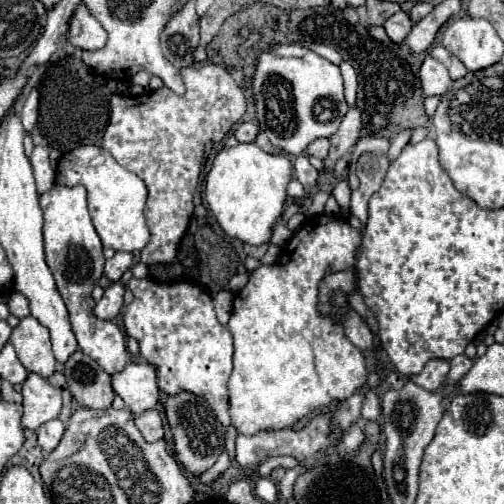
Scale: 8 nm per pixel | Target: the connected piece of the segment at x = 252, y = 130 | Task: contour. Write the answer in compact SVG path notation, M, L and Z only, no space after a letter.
M242 122L236 128L234 136L238 138L238 142L254 142L256 136L258 136L258 126L254 122Z

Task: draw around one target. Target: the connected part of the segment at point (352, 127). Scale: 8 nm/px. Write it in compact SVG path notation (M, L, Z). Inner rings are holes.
M350 108L346 118L342 118L342 124L340 124L338 132L330 138L330 152L328 152L328 158L324 160L328 170L334 168L338 158L342 158L350 152L350 148L360 138L360 130L362 130L362 118L358 114L358 108Z

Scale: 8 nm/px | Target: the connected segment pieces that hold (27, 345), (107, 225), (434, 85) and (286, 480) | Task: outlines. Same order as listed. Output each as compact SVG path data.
M26 316L18 322L10 336L10 344L28 372L48 378L56 370L48 330L34 316Z
M80 146L68 154L64 154L58 162L56 170L56 182L58 184L82 184L88 190L88 210L94 222L94 228L104 244L104 248L112 250L124 250L124 252L140 252L148 240L150 232L144 218L144 206L146 206L146 184L120 166L110 152L98 146Z
M426 56L420 68L420 82L422 82L424 96L444 94L452 86L452 78L448 76L448 70L432 56Z
M296 466L296 468L292 468L292 470L286 470L284 478L280 480L280 484L278 484L278 492L280 492L280 496L282 496L284 500L290 500L290 498L292 498L292 486L294 486L294 480L298 478L300 472L302 472L300 466Z

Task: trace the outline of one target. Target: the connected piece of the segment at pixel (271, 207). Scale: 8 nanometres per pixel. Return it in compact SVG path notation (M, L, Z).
M238 144L216 154L206 176L206 202L220 228L246 244L264 244L286 204L286 184L292 180L292 162L282 154L268 154L256 144Z

